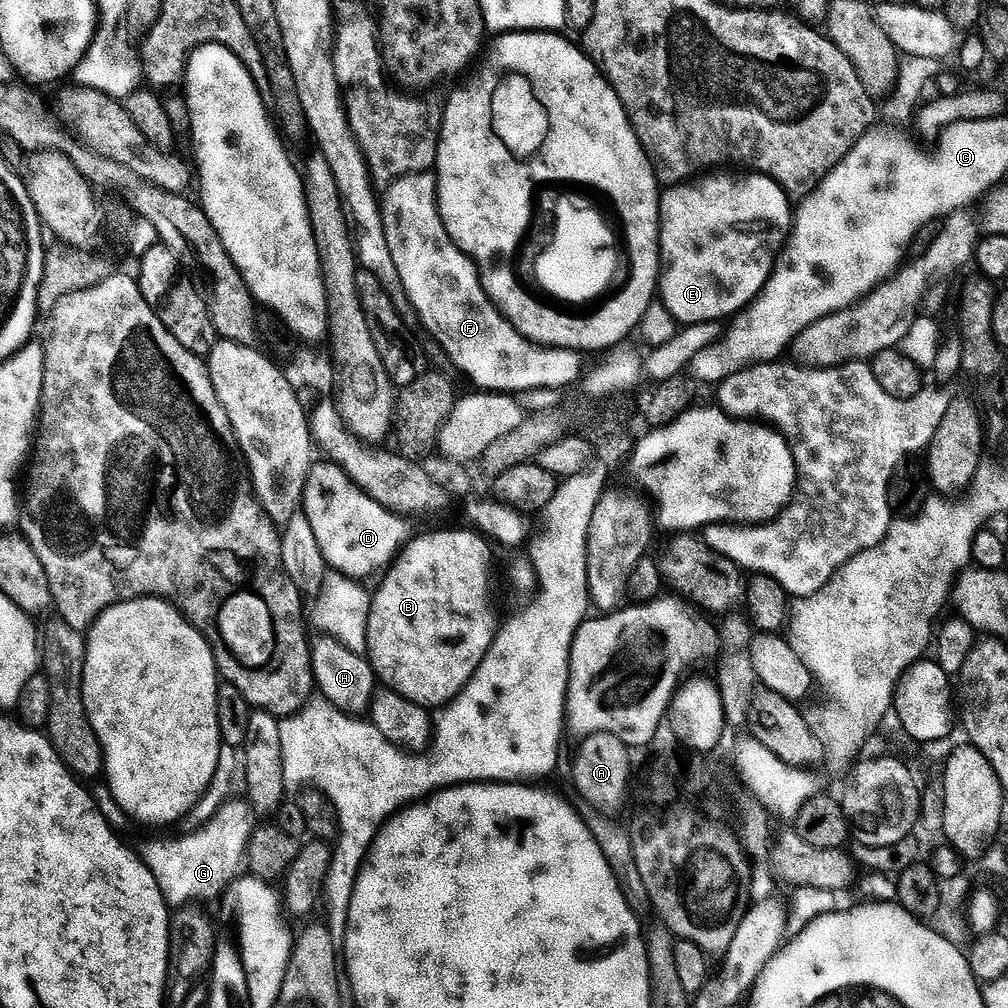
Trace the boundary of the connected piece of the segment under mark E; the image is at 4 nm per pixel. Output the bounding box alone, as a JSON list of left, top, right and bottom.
[658,171,794,326]

